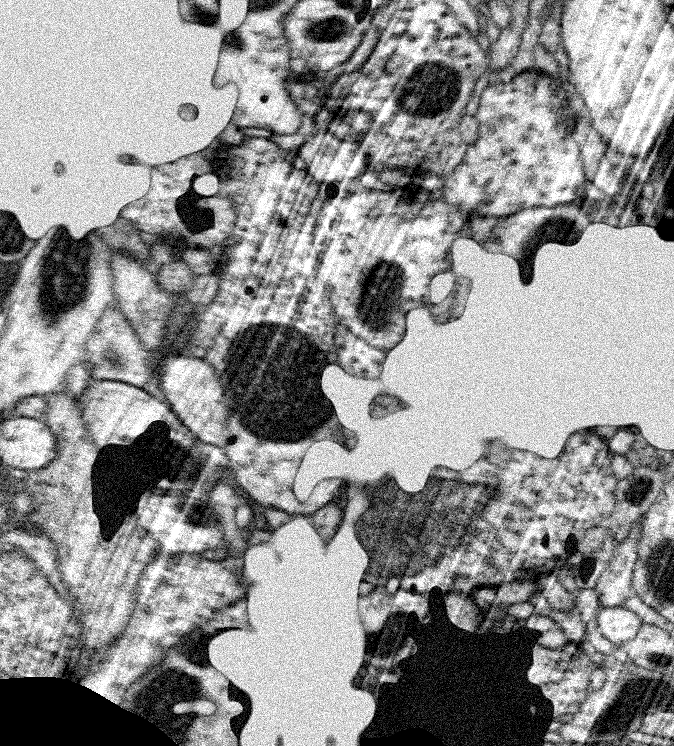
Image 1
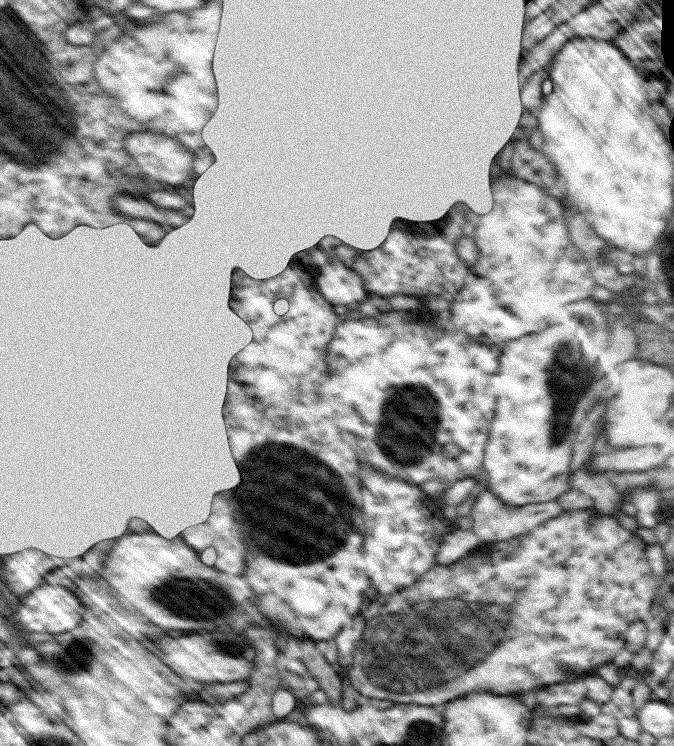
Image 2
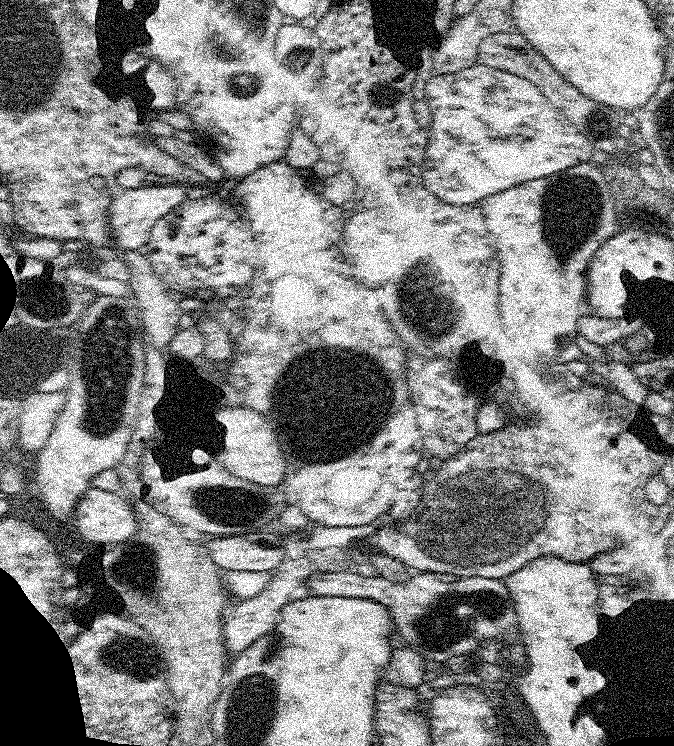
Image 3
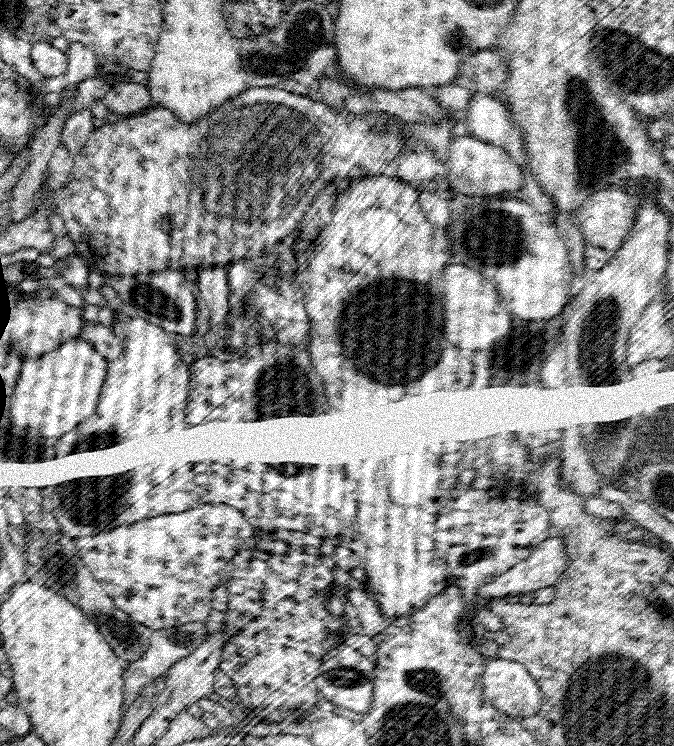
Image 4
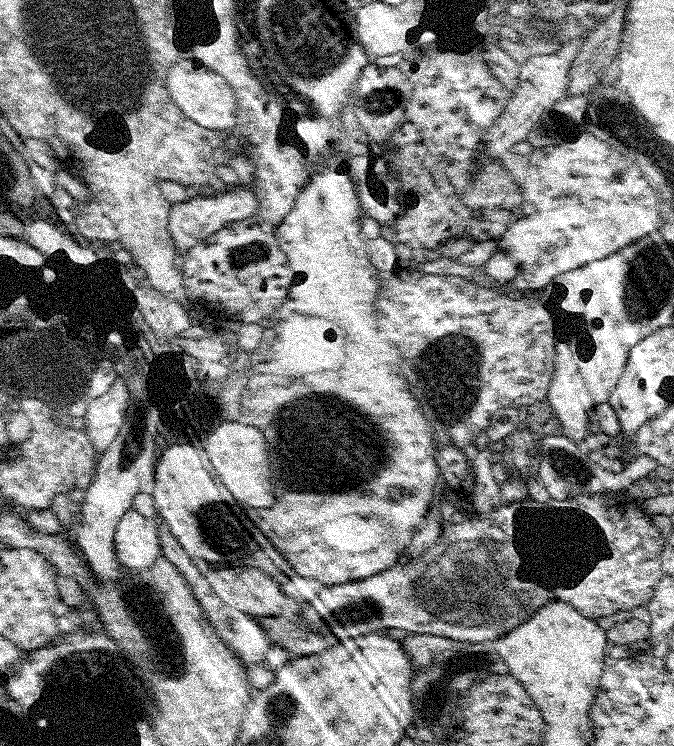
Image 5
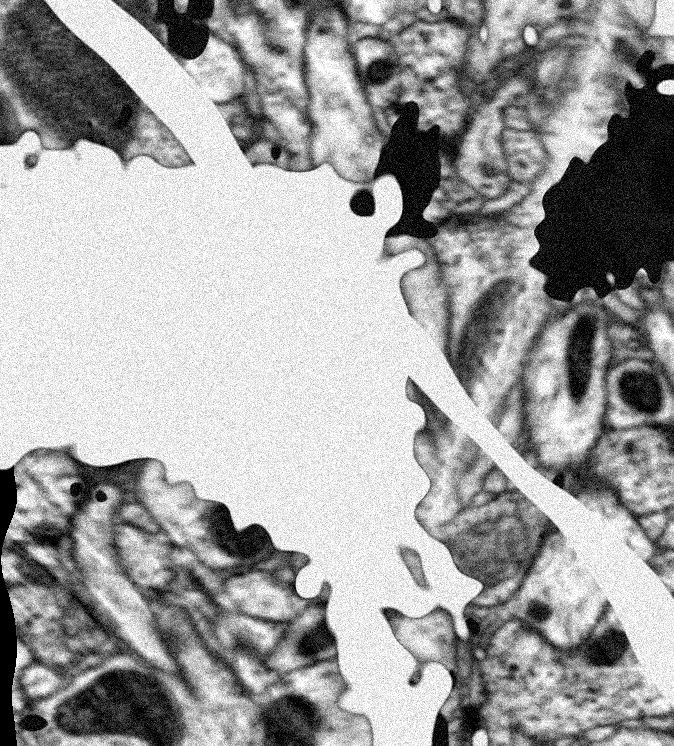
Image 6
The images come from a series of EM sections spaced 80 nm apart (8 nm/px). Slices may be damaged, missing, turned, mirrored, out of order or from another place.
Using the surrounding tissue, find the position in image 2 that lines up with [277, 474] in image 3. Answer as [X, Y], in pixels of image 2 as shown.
[243, 564]

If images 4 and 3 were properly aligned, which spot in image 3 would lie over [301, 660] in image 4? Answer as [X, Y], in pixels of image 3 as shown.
[339, 65]

